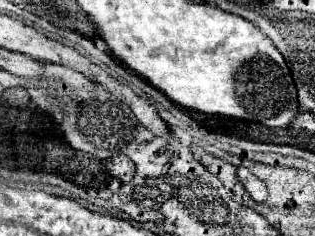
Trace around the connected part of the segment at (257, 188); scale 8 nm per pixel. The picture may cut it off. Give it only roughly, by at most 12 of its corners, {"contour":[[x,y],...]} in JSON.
{"contour":[[238,167],[238,177],[254,201],[268,199],[268,189],[246,167]]}

